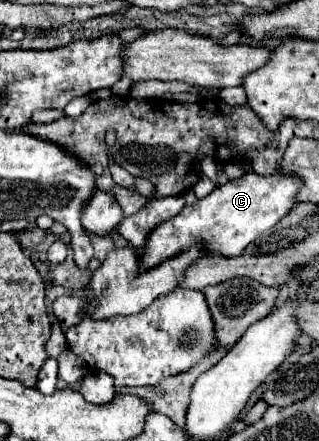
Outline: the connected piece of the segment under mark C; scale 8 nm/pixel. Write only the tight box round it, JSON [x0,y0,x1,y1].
[142,171,302,267]

